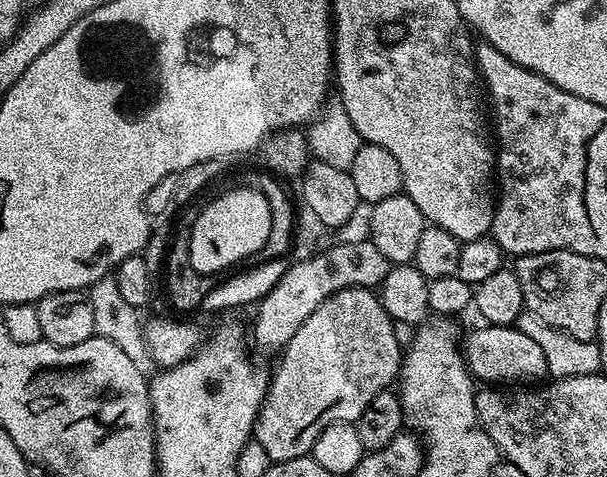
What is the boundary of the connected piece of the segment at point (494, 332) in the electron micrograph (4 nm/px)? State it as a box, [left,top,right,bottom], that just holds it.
[464,324,547,387]

